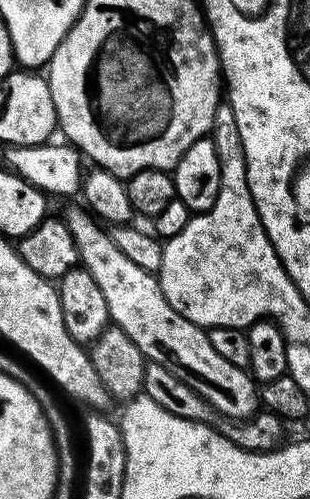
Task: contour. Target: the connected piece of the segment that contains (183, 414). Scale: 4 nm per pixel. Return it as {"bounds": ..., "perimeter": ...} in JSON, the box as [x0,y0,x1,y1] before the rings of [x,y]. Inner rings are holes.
{"bounds":[143,363,283,452],"perimeter":[[[146,363],[145,373],[143,374],[143,394],[155,402],[155,406],[163,406],[167,414],[175,414],[175,418],[187,418],[196,424],[215,425],[222,436],[226,436],[235,446],[239,446],[248,452],[271,452],[282,443],[281,427],[283,421],[274,412],[258,411],[257,415],[247,420],[226,420],[219,419],[217,412],[205,401],[202,396],[195,394],[187,382],[182,382],[167,370],[167,366]]]}

